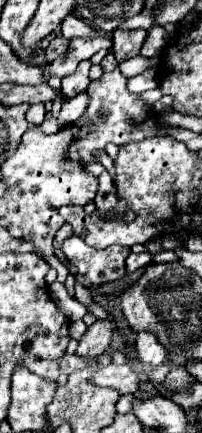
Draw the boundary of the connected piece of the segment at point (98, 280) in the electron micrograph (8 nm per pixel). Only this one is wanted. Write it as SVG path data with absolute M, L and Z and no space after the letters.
M72 235L62 243L62 251L76 265L76 281L84 287L110 283L126 275L124 261L130 255L128 247L112 245L106 249L94 249L78 235Z

